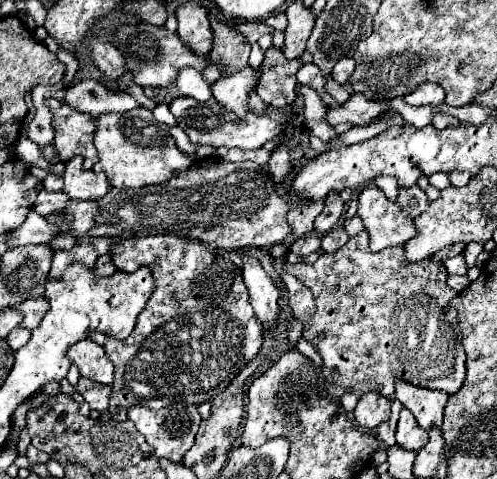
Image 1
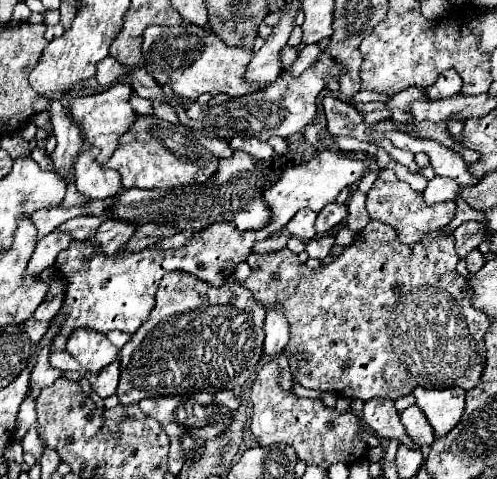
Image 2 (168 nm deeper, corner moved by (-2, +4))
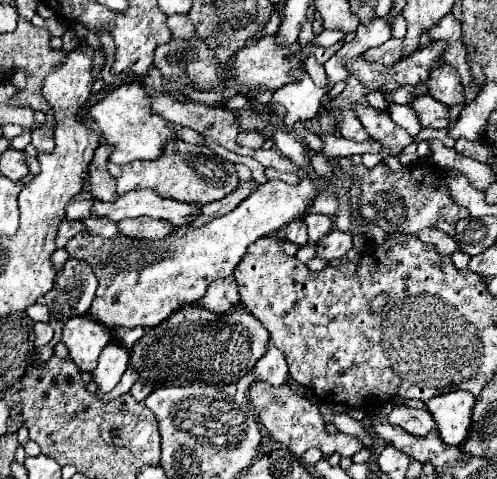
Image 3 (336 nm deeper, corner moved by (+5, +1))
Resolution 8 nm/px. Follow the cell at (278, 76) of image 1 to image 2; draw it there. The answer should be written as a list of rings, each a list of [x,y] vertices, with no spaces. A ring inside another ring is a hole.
[[[305,45],[305,47],[301,47],[301,49],[299,49],[299,57],[297,57],[295,63],[287,69],[287,73],[297,79],[309,65],[313,65],[313,63],[319,59],[321,53],[323,53],[323,51],[319,49],[319,45]]]

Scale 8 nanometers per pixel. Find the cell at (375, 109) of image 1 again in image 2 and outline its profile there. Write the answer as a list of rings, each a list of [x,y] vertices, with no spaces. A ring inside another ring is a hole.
[[[409,87],[409,89],[403,89],[399,93],[395,93],[395,97],[389,97],[389,101],[385,103],[385,109],[391,111],[391,121],[395,123],[403,123],[407,121],[407,109],[409,109],[409,103],[415,101],[415,99],[423,99],[423,93],[421,89],[415,89],[415,87]]]

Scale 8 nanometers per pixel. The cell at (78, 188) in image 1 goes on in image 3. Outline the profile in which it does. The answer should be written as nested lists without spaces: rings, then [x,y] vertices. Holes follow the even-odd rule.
[[[102,144],[92,160],[92,174],[88,174],[88,182],[90,182],[90,192],[92,196],[100,198],[100,200],[116,200],[116,180],[110,176],[108,172],[108,158],[112,154],[112,146]]]

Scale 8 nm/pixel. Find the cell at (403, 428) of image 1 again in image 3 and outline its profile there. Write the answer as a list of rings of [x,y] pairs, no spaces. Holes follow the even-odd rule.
[[[394,406],[394,410],[388,416],[388,422],[392,426],[400,426],[410,434],[424,436],[434,428],[434,418],[426,410],[414,410],[406,406]]]

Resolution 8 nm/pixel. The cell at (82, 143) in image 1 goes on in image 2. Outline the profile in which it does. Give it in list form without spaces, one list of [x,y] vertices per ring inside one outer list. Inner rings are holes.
[[[117,83],[101,93],[95,95],[85,95],[85,97],[75,97],[69,103],[69,111],[71,111],[71,119],[75,125],[79,125],[81,135],[85,139],[85,143],[95,145],[101,149],[97,163],[103,165],[105,161],[109,161],[109,157],[113,155],[119,137],[131,127],[131,123],[137,119],[137,115],[133,113],[133,109],[129,107],[129,95],[131,95],[131,85],[127,83]]]

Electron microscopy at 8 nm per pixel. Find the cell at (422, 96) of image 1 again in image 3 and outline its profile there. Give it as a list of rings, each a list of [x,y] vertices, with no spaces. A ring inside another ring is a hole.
[[[442,62],[438,64],[432,74],[430,74],[430,84],[428,84],[428,94],[432,98],[436,98],[438,102],[446,104],[446,106],[454,106],[454,104],[464,104],[464,86],[460,82],[458,72]]]

